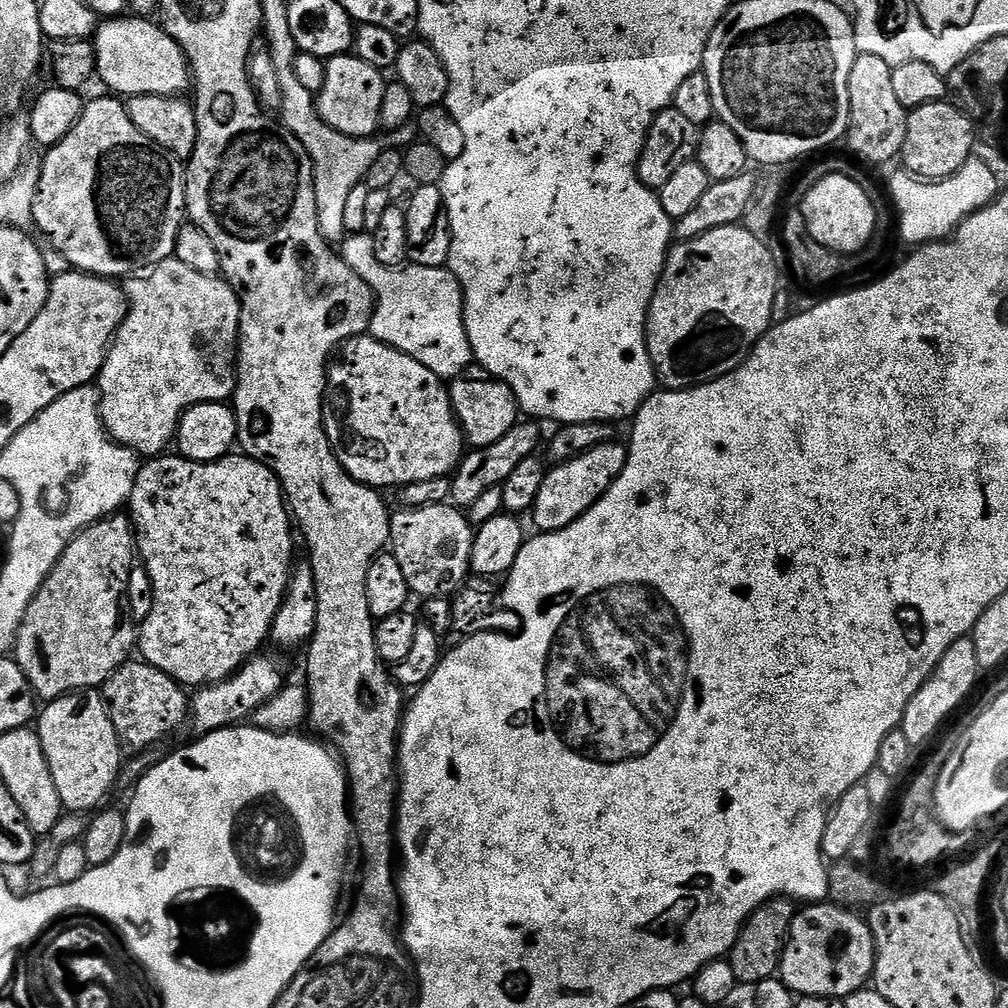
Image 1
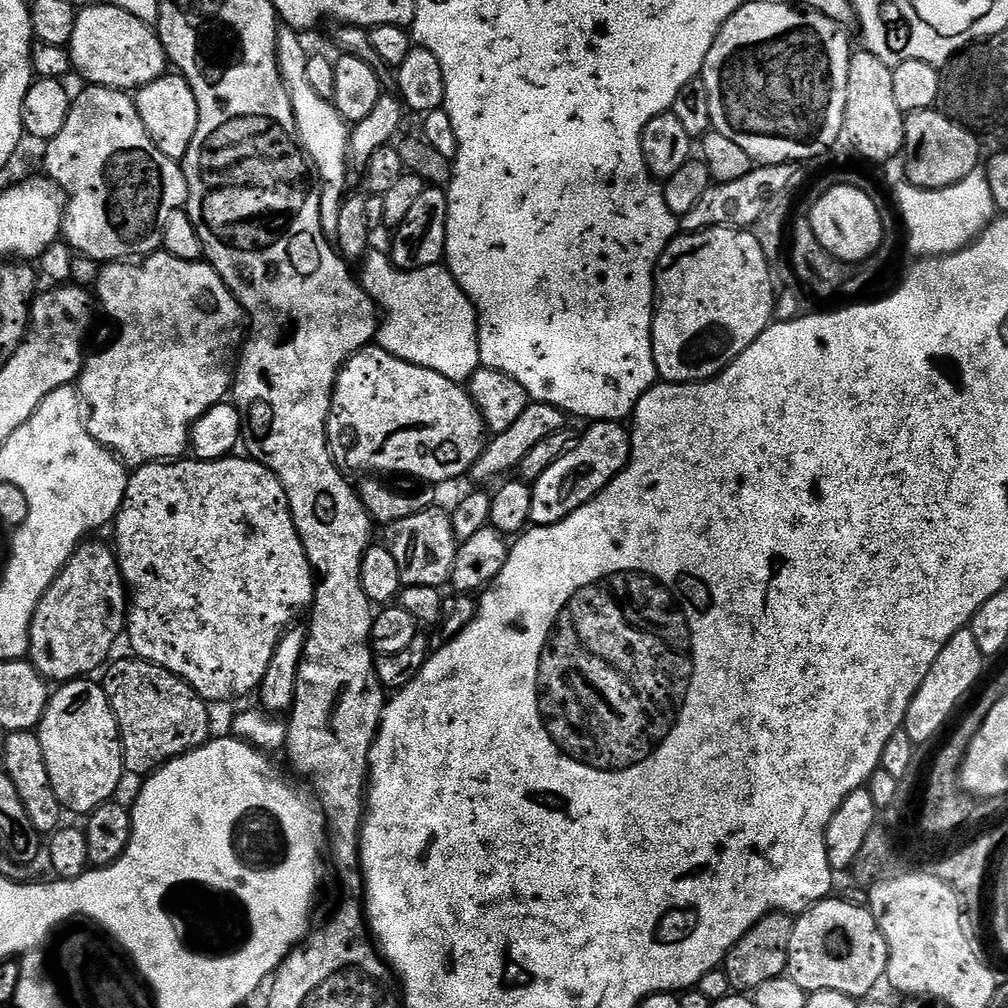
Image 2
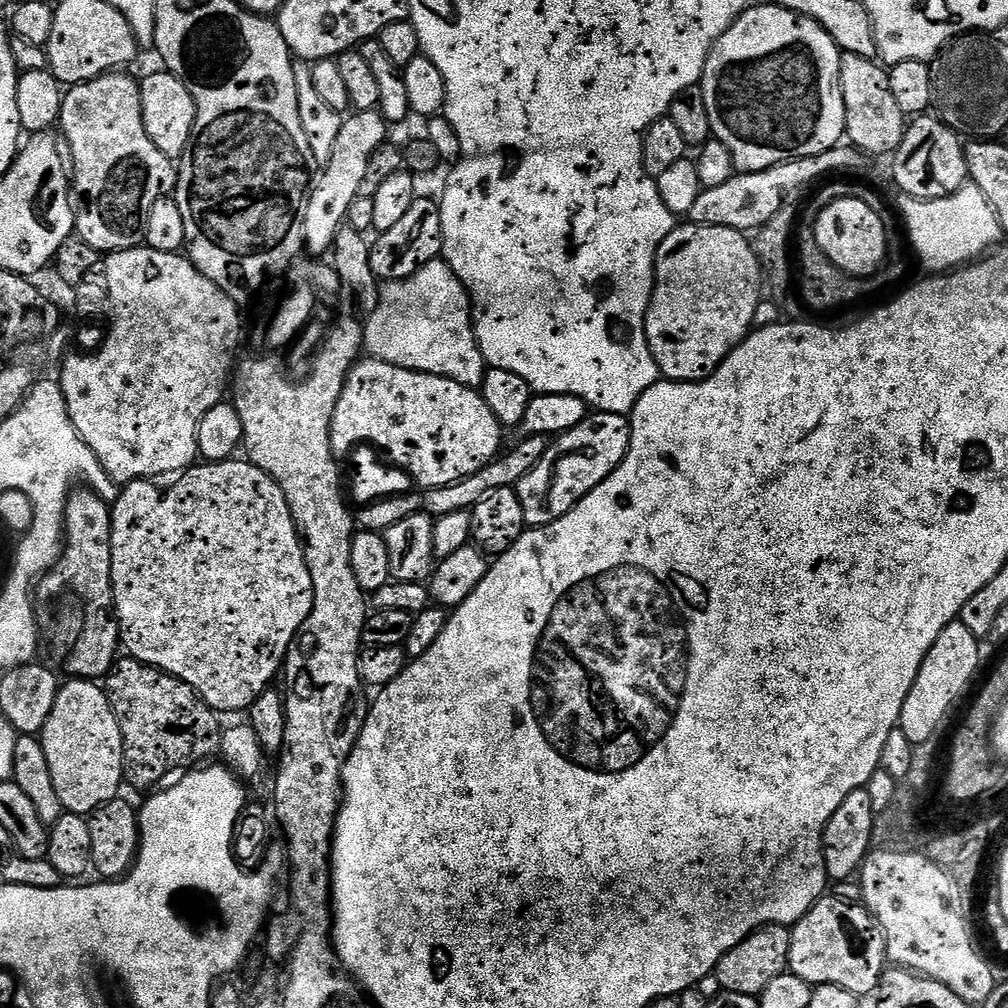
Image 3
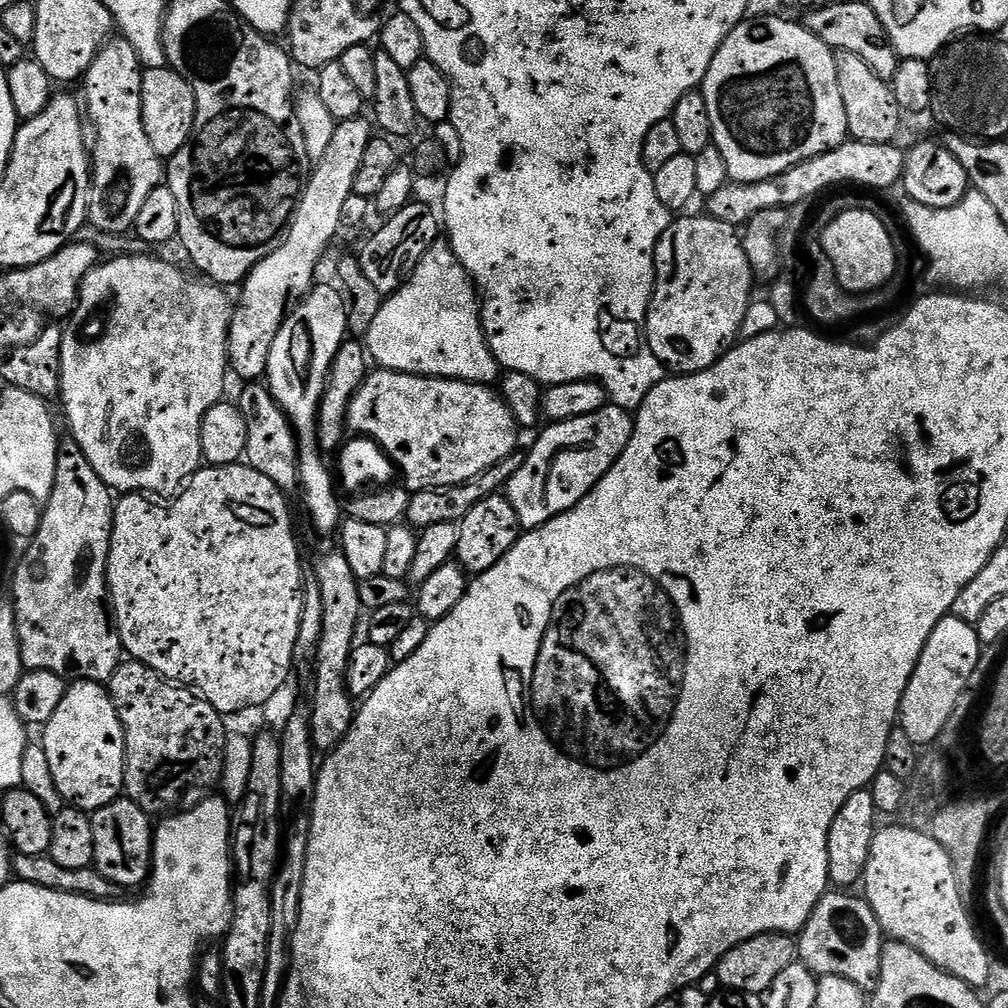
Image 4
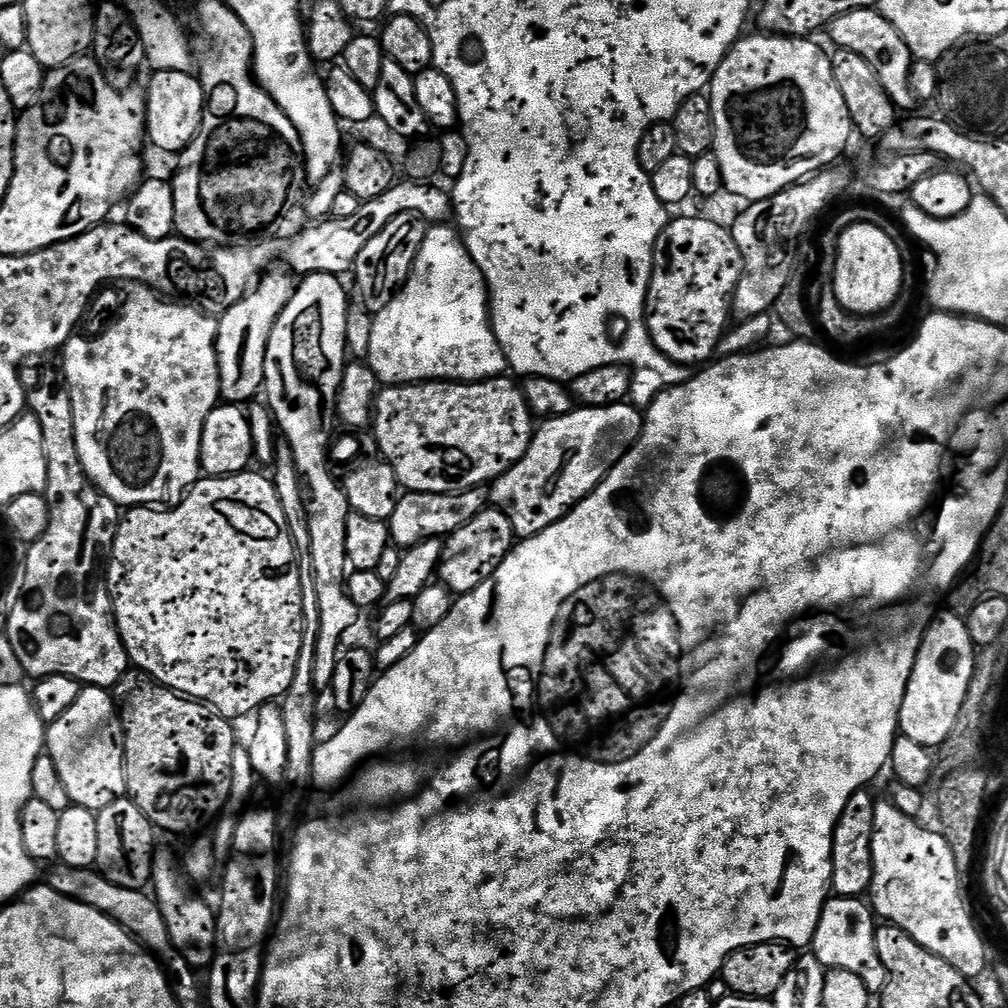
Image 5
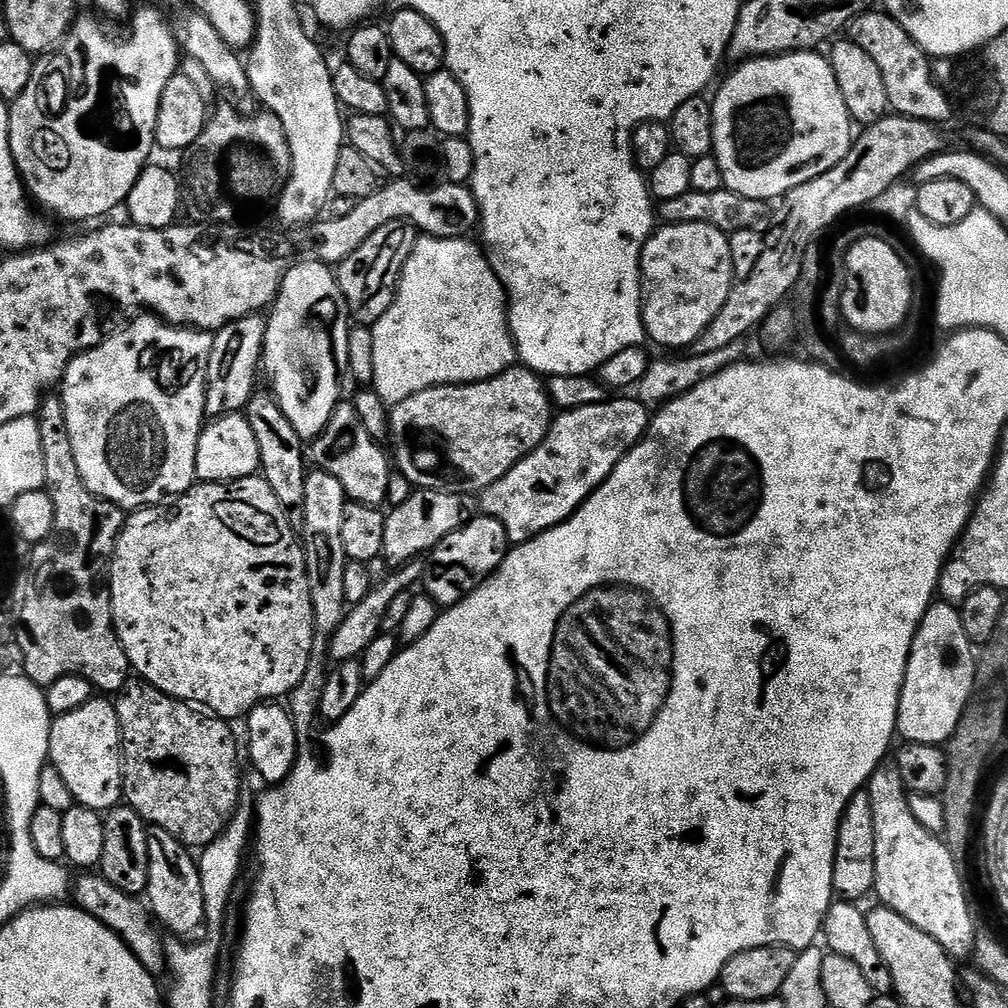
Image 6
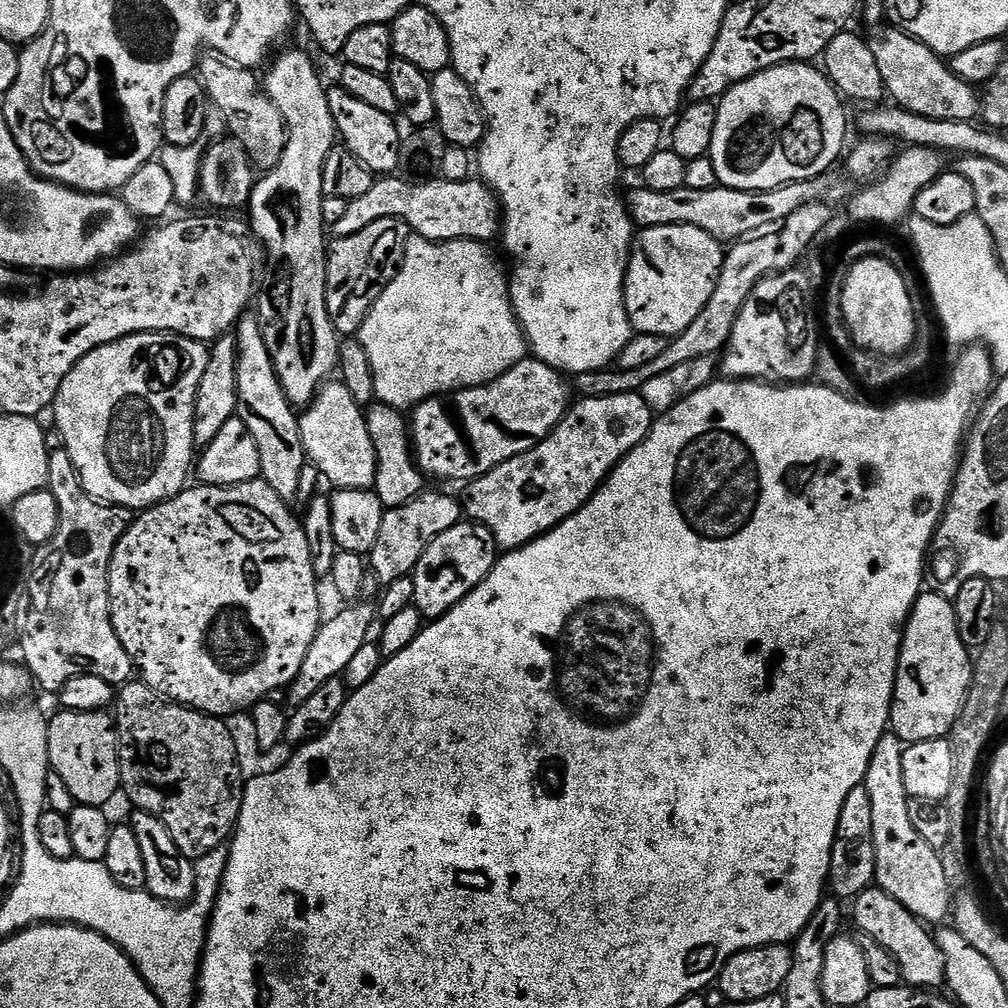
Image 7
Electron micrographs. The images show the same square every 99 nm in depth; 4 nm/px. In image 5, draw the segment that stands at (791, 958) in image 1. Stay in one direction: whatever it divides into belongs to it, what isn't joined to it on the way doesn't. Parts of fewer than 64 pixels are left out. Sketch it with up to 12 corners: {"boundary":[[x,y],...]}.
{"boundary":[[863,899],[824,901],[810,952],[850,970],[869,993],[888,975],[874,946],[877,917]]}

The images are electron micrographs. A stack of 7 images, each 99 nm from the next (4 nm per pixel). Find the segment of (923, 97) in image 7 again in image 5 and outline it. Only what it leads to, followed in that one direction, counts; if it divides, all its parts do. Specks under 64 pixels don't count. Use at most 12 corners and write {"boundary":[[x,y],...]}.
{"boundary":[[875,7],[836,16],[826,35],[874,66],[897,109],[912,108],[910,46]]}

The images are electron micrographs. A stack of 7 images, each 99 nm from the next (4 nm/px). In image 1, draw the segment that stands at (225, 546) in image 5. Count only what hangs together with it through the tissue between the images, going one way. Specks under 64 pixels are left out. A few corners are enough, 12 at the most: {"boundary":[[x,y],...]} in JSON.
{"boundary":[[251,456],[152,458],[138,652],[181,686],[257,655],[290,509]]}

